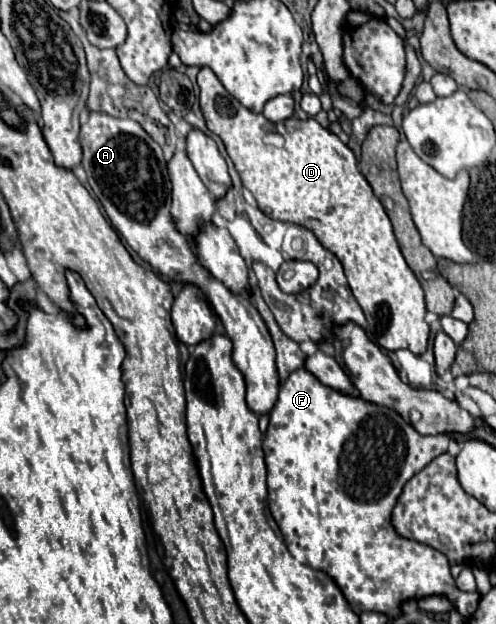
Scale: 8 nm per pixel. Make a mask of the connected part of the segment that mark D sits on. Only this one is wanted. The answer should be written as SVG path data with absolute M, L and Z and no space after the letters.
M208 67L200 69L198 87L200 87L200 109L204 113L206 125L214 135L218 135L222 139L222 143L224 143L224 147L226 147L230 159L234 161L234 167L242 179L242 185L256 197L260 211L264 215L268 215L270 219L288 221L288 223L296 223L296 225L310 229L318 237L318 241L338 257L338 261L344 267L348 287L350 287L352 295L356 297L358 305L362 307L362 311L368 319L368 327L380 347L384 347L388 351L410 349L414 355L422 355L428 347L430 336L430 327L424 321L426 305L424 305L422 285L416 279L416 275L410 271L410 267L406 265L406 261L398 249L398 243L396 243L396 237L392 231L392 223L390 223L382 203L372 193L372 187L368 185L364 175L358 171L356 157L348 149L348 145L344 145L332 131L322 129L318 123L314 123L316 129L312 127L312 129L290 129L288 131L284 127L282 129L282 137L284 137L282 149L264 145L262 143L264 117L242 107L224 89L224 85L218 81L218 77L212 73L212 69L208 69Z

